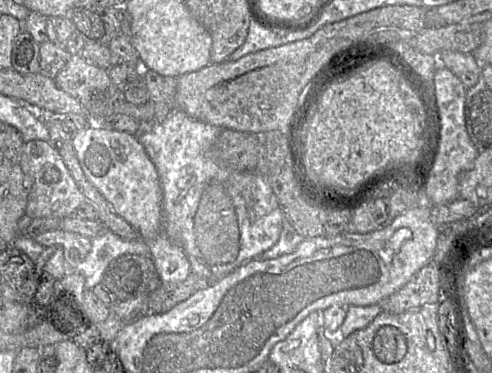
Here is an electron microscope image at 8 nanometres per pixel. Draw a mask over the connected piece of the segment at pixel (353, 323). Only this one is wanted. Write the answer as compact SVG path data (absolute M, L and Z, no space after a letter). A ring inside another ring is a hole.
M379 303L367 306L349 306L342 325L333 332L326 328L326 336L332 341L335 347L351 333L369 325L382 311Z

